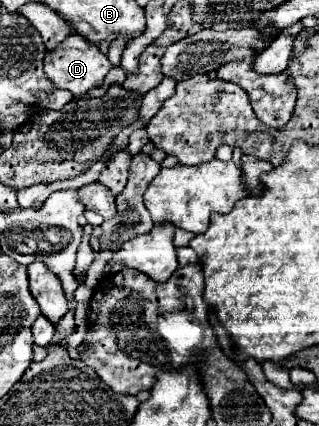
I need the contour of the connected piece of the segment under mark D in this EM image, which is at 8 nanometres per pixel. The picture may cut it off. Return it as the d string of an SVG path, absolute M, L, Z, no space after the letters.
M71 34L63 42L63 52L47 52L43 64L45 64L45 74L49 76L49 80L53 80L57 88L69 90L73 96L83 96L93 88L101 88L107 72L111 70L111 62L99 50L99 46L87 44L81 36L75 36L75 34Z

